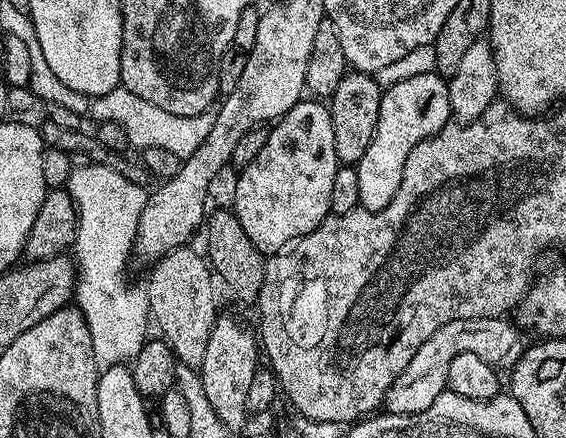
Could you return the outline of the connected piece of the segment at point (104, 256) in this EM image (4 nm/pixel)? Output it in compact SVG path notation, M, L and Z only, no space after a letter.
M94 163L72 169L65 188L75 200L75 210L79 213L73 246L73 257L77 262L74 304L87 320L89 339L93 339L95 363L100 370L114 365L127 365L135 360L141 347L149 340L147 321L149 325L152 320L146 288L139 286L138 289L137 286L130 285L126 273L127 260L135 253L139 216L147 202L148 190L137 183L129 183L125 175L117 175L117 171Z

